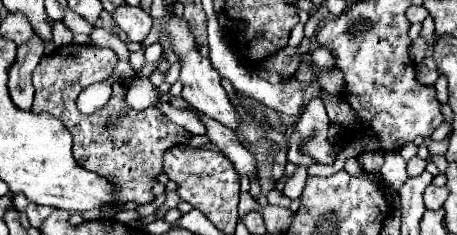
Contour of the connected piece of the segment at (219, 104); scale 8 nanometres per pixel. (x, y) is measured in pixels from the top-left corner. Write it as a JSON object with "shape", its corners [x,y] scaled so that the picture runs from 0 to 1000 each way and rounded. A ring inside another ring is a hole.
{"shape":[[[376,68],[363,85],[363,128],[372,136],[372,162],[376,162],[376,204],[385,213],[389,247],[398,255],[398,306],[394,306],[394,340],[403,349],[403,383],[398,383],[398,417],[420,451],[429,460],[433,477],[451,485],[455,502],[490,528],[495,545],[508,545],[508,553],[521,553],[525,536],[525,494],[516,477],[516,460],[503,443],[486,357],[481,357],[481,315],[473,315],[473,298],[464,289],[460,255],[446,247],[433,204],[429,204],[429,170],[425,170],[425,145],[416,136],[416,119],[407,111],[407,94],[389,68]]]}

